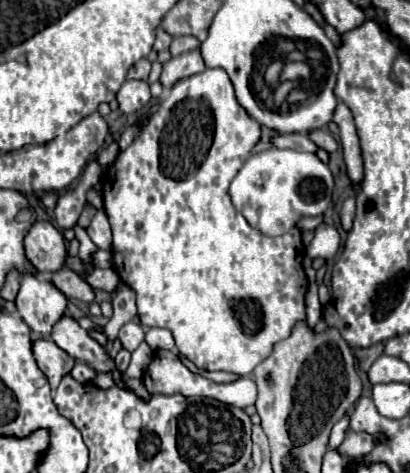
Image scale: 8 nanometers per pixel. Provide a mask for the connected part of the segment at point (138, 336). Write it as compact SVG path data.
M128 322L128 324L124 324L124 328L120 328L118 338L126 350L134 352L138 348L138 344L144 340L144 330L138 322Z

